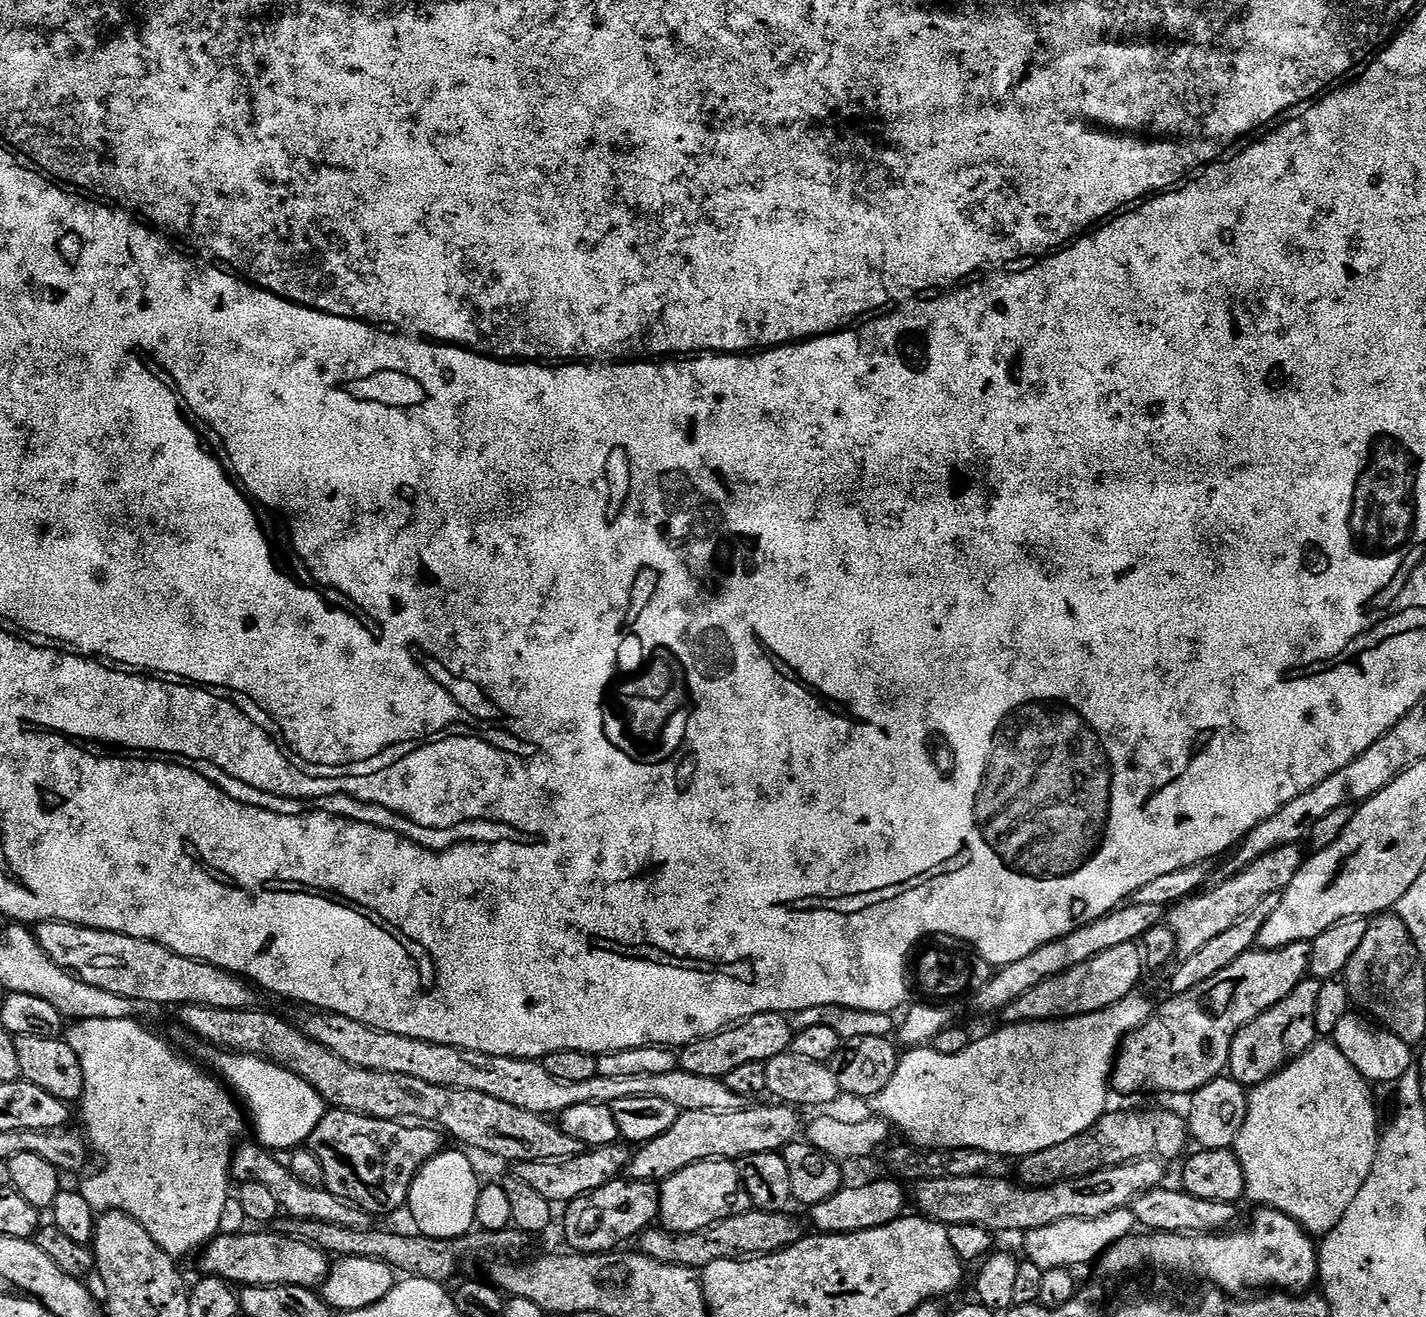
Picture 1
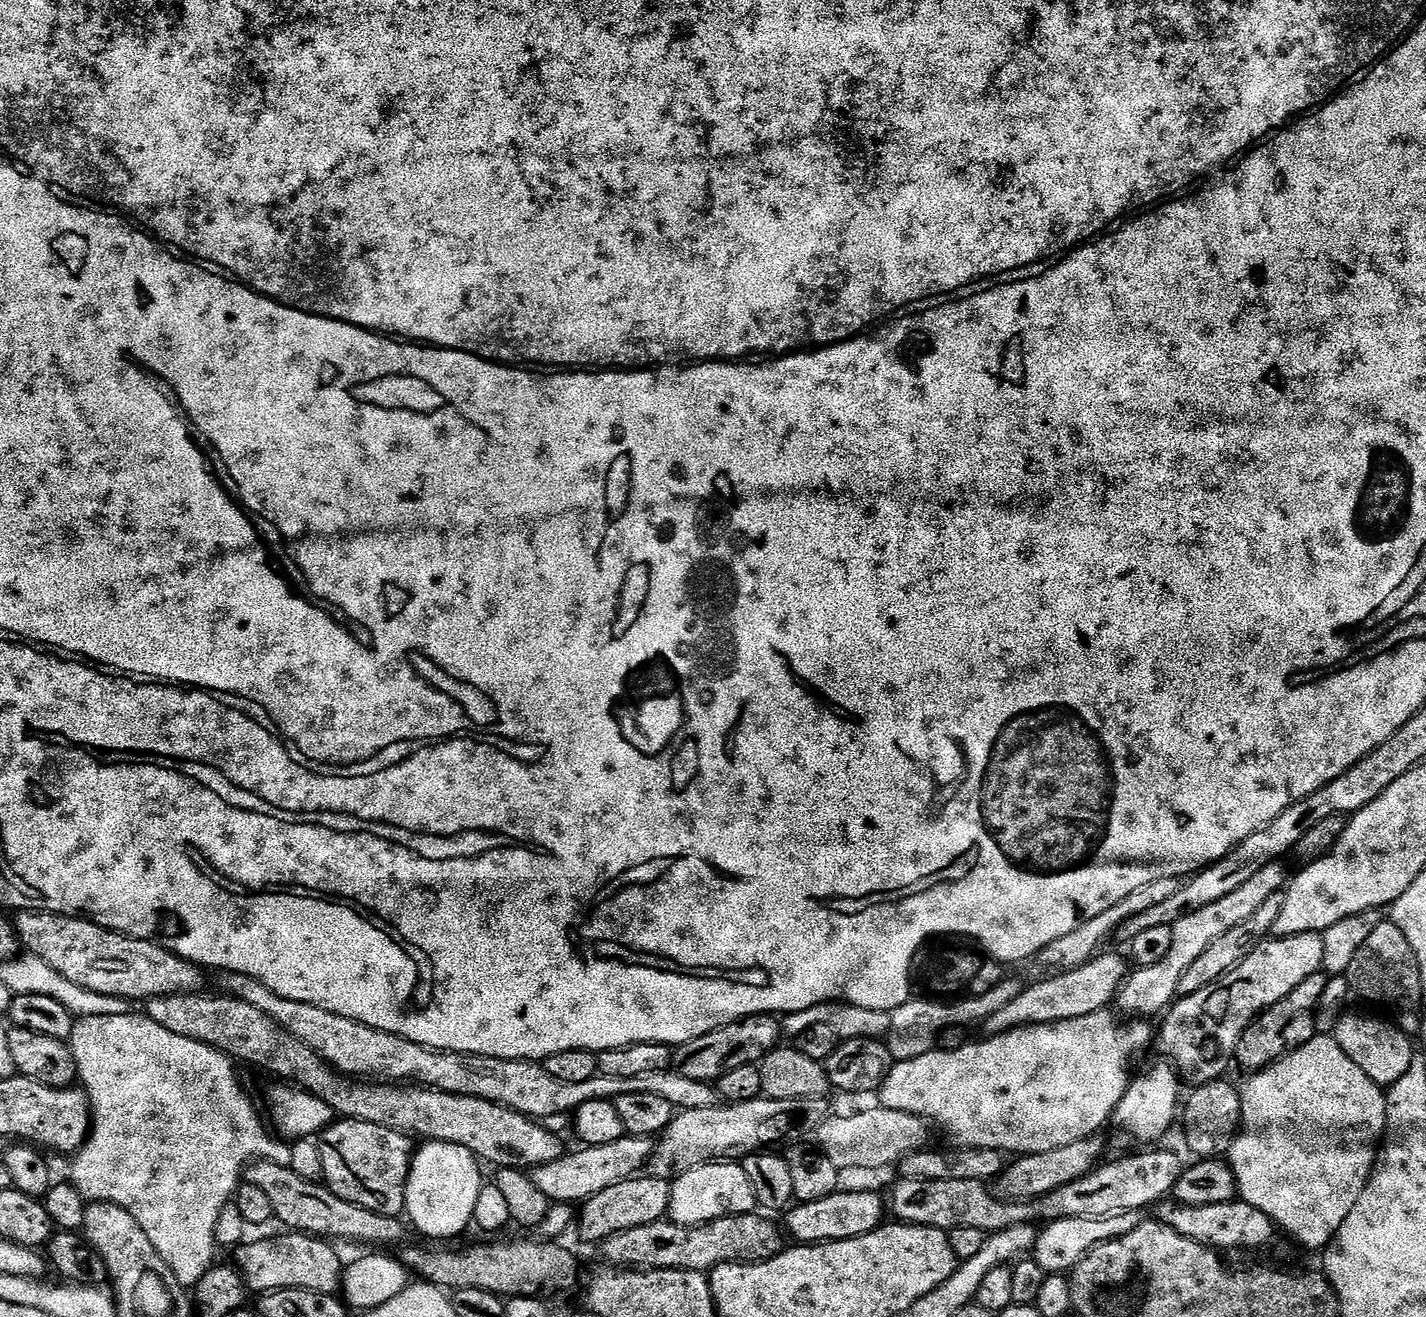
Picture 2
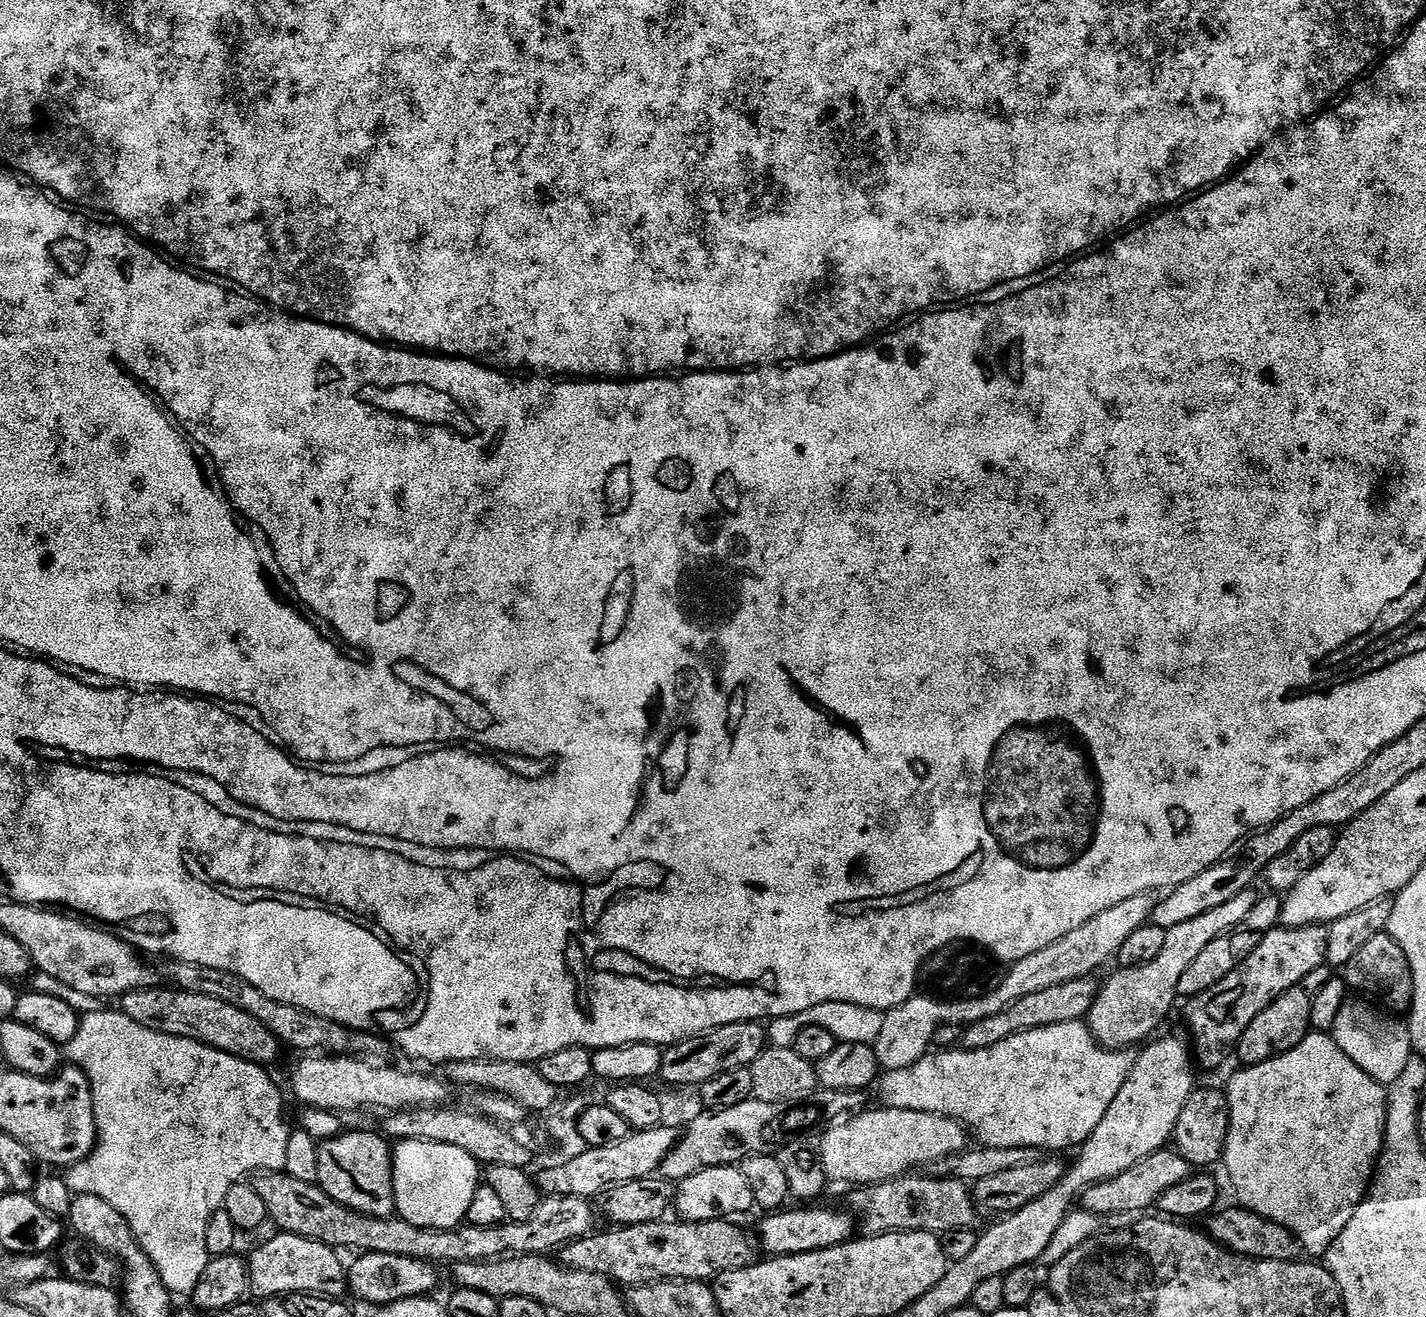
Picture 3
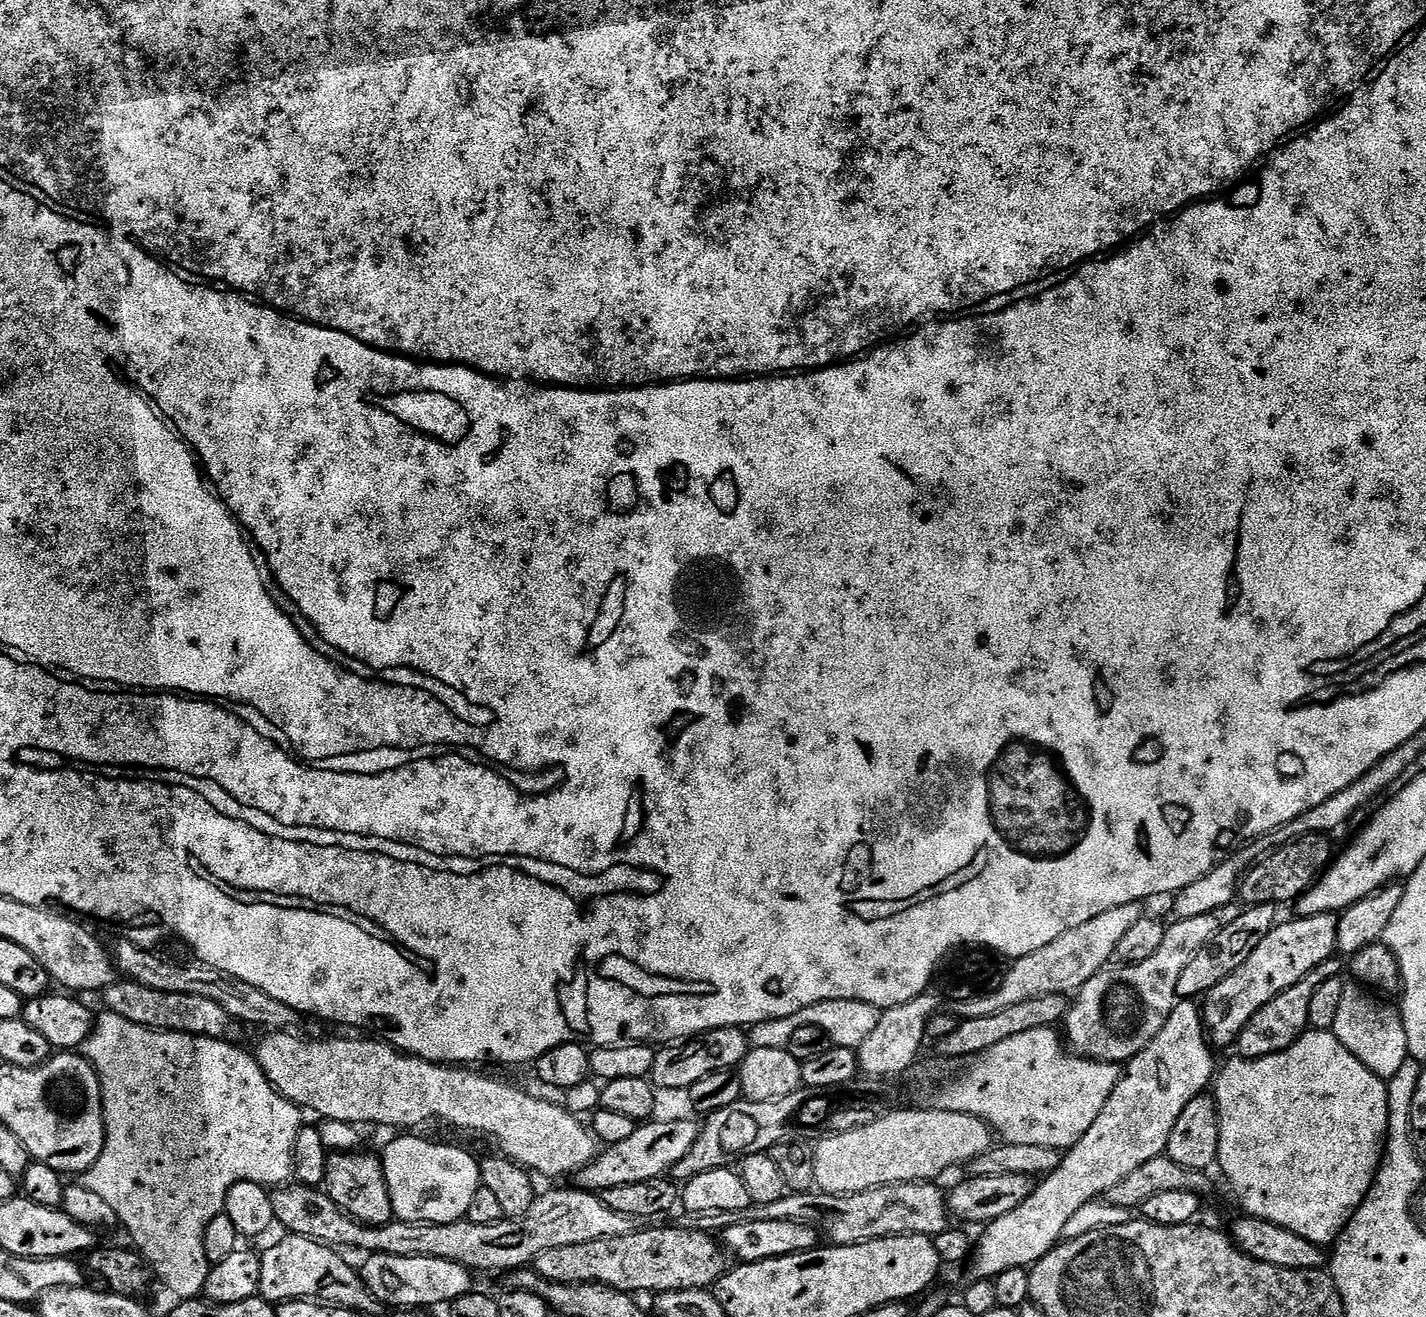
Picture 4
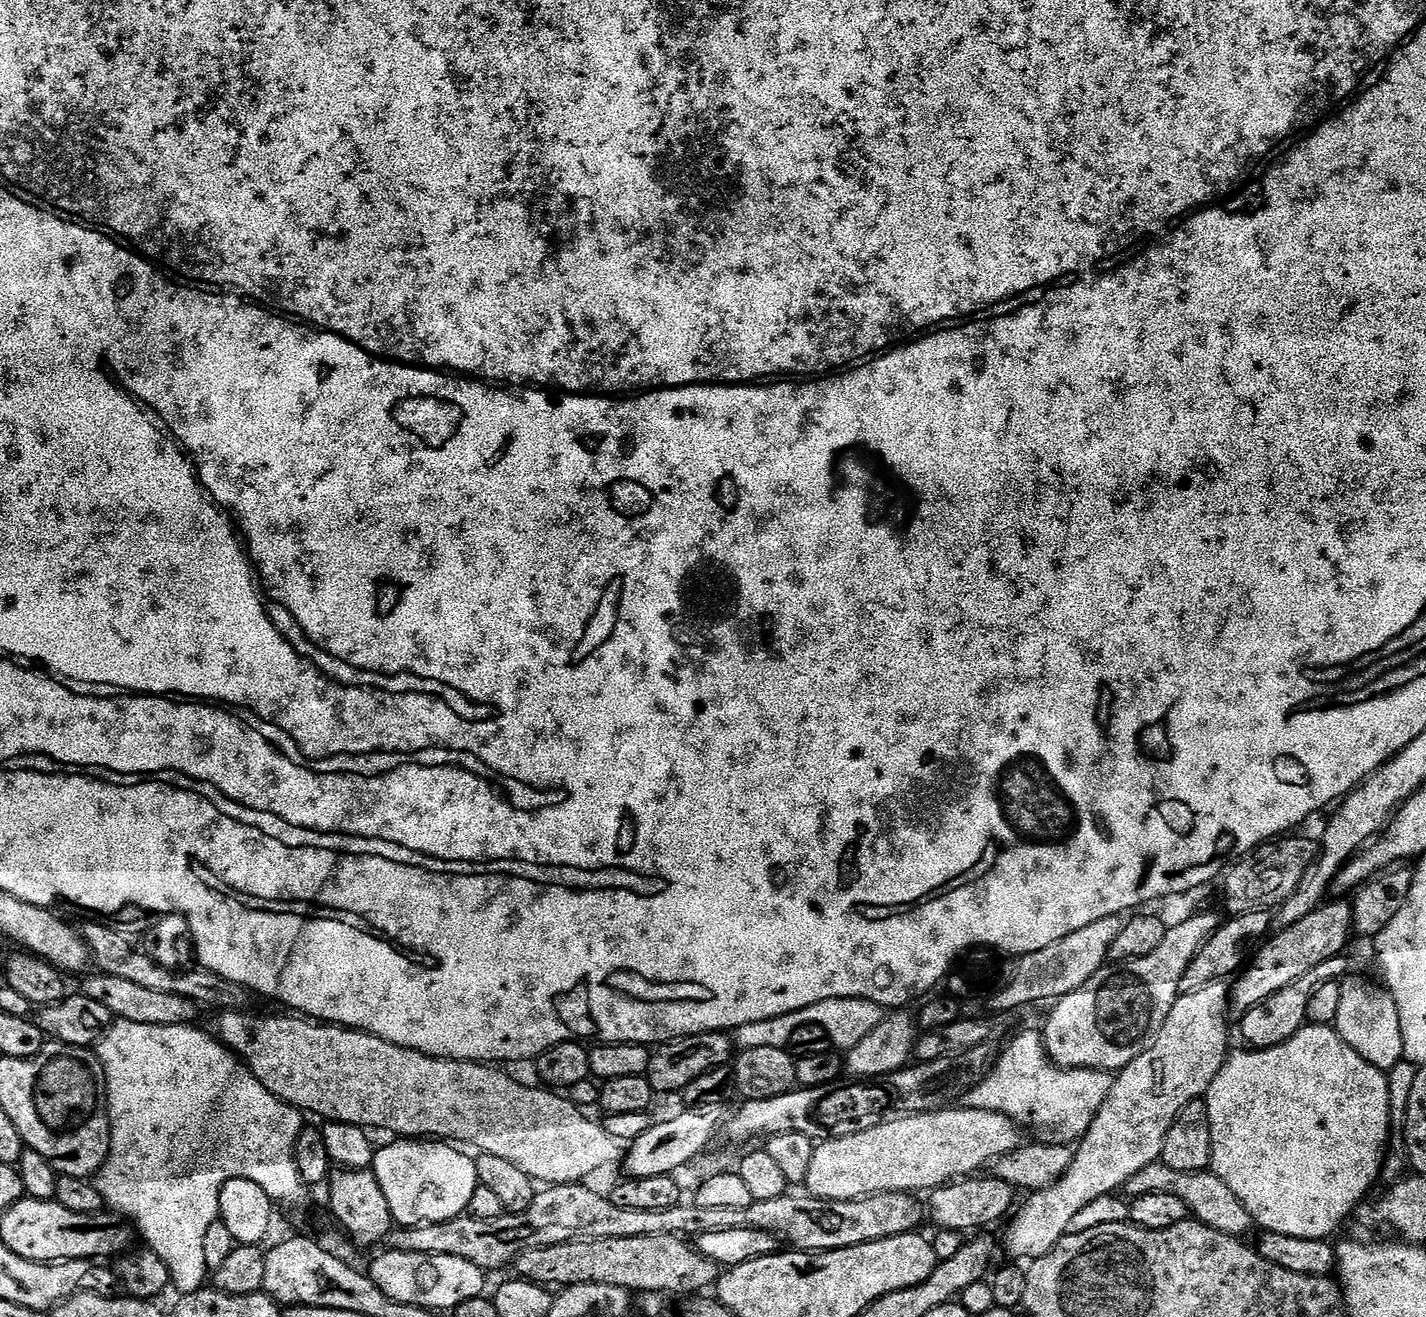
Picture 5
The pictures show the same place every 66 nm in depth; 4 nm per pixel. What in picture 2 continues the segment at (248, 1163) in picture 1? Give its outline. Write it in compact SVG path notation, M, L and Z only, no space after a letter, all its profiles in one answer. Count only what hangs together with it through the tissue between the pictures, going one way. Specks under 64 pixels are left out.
M253 1160L244 1169L243 1183L258 1186L270 1198L273 1214L277 1221L285 1224L285 1229L296 1234L327 1238L329 1241L353 1240L356 1244L396 1244L404 1236L406 1224L400 1216L378 1214L374 1210L366 1210L362 1206L354 1206L354 1202L346 1202L346 1198L338 1198L324 1184L306 1182L306 1178L298 1178L294 1170L286 1164L269 1160Z

